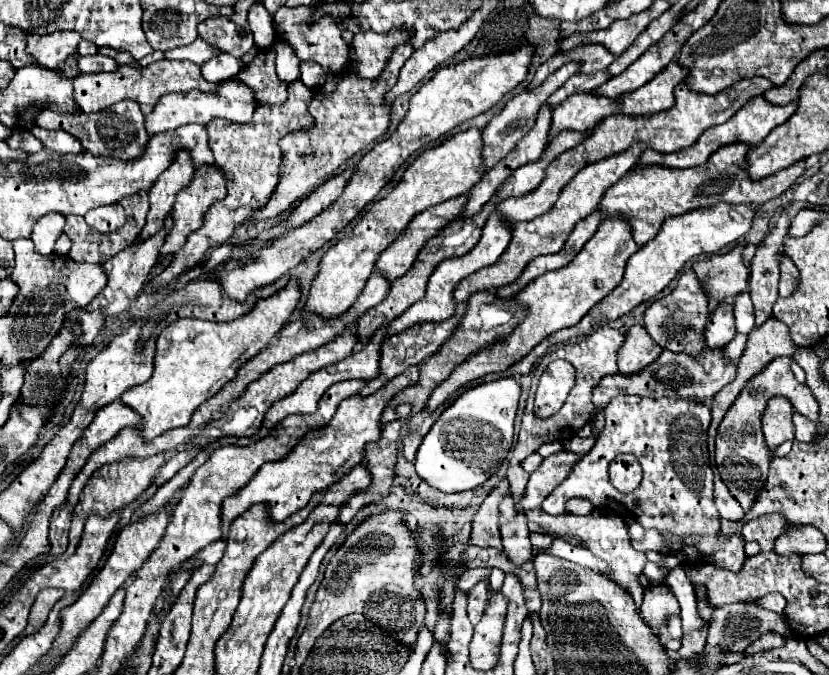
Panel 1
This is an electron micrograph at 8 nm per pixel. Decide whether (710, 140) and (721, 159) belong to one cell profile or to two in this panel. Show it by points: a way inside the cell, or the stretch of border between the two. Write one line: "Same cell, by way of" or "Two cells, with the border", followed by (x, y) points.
Two cells, with the border (638, 166), (653, 164), (675, 169), (693, 168), (694, 166), (705, 164), (718, 148), (726, 144), (745, 142), (750, 143), (753, 147)

